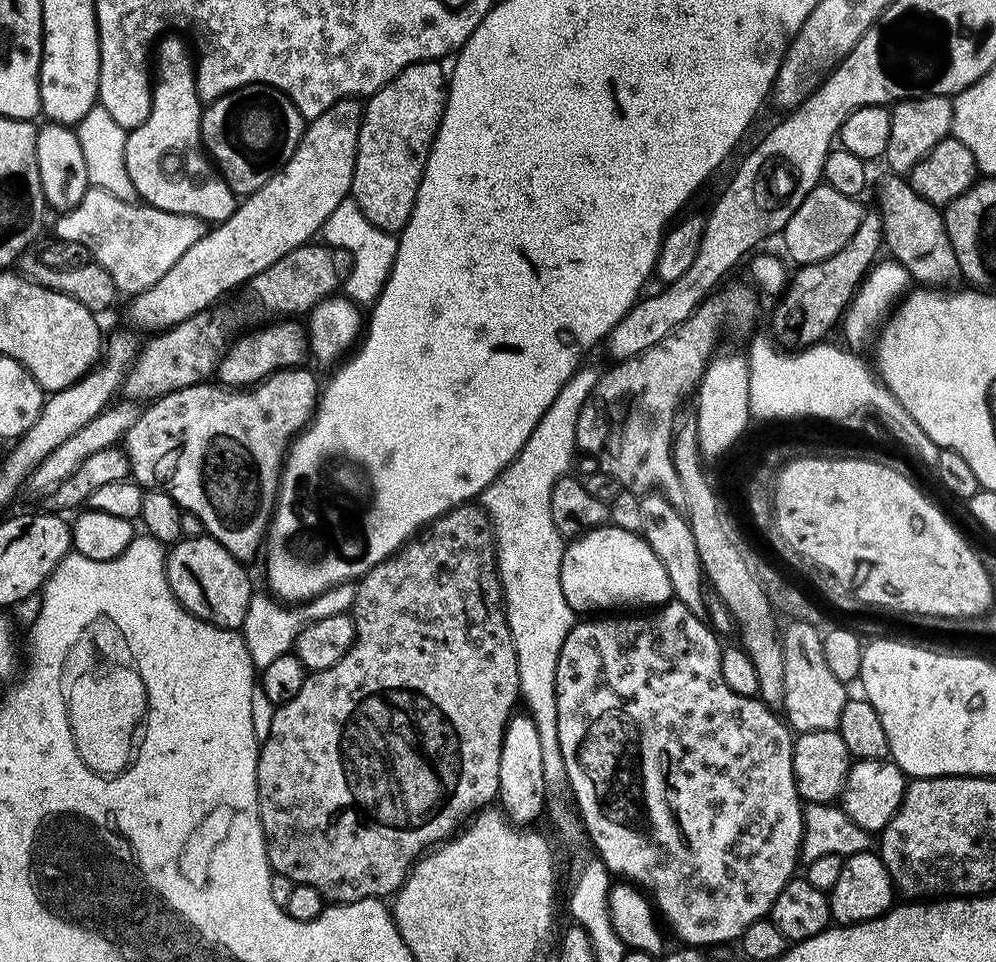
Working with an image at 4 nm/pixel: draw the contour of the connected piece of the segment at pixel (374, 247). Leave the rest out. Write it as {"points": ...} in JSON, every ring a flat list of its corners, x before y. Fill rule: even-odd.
{"points":[[351,196,344,198,334,212,327,218,321,229,323,241,333,249,346,250,352,258,352,270,342,282,342,290,349,300,358,306,370,306,380,296,384,284,392,272,393,260,397,256,399,239,389,232,375,227,365,215,362,214,356,200]]}

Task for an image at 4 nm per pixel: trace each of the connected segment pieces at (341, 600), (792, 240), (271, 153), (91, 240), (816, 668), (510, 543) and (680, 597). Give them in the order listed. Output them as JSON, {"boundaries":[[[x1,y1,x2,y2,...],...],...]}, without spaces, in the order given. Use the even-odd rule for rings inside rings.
{"boundaries":[[[341,586,331,592,324,592,317,596,315,600,307,601,296,613,293,614,292,620,296,624,288,624,288,612,283,603,277,602,271,595,254,594,250,598,250,606,246,610,244,627,242,635,246,642,246,650,252,659,252,667,262,670,274,662,283,652,289,651,295,645,296,637,299,636,301,626,322,618,330,618,330,614,339,612,348,612,352,607,353,589,348,586]],[[818,186,810,190,808,197,794,210,794,218,786,222,782,233,784,248,793,260,793,265,822,262,822,258,830,258,837,250,842,250,846,242,850,242,850,234,854,234,855,224,862,222,865,209,860,208,861,201,855,196,838,194,838,190,827,186]],[[268,84,259,85,255,91,237,90,219,96,203,109,202,116,205,121,213,120,214,123,221,124,232,135,233,142,240,144,233,152,220,152,214,156,220,175,240,198,245,198,266,185,275,172,286,166,306,127,298,106,294,106,294,102,284,92,279,92],[252,92,256,92,260,104,255,104,256,96]],[[92,186,69,212,57,215,56,236,68,244,81,244,91,259,110,274,121,293,144,292,178,258,206,233,205,223,190,215,163,212,143,202,114,198,106,190]],[[805,620,786,623,782,628,782,647,784,649,784,706,783,719,793,733,813,732,814,730,839,729,842,706,850,698,849,685,834,678,826,657,822,654,824,641,821,629,808,625]],[[581,366,569,378,562,390,558,390,558,398,550,402,546,414,534,426,530,438,522,446,522,450,502,471,490,482,490,486,482,493,482,507,492,521,492,531,496,533,496,568,500,571,500,585,504,591,504,606,508,613,508,625,512,631,512,641,516,647,518,658,518,678,520,679,520,695,523,703,528,703,526,712,537,724,538,737,542,746,542,767,547,788,546,816,556,823,560,836,568,844,576,844,582,840,582,825,574,811,570,799,570,789,566,778,566,762,562,762,562,750,558,746,558,706,556,705,556,663,562,650,562,642,566,642,566,634,570,634,574,623,574,613,570,602,562,594,560,567,564,557,565,545,562,537,554,526,554,518,550,518,550,490,554,490,554,482,558,482,569,471,572,455,577,455,576,427,578,414,582,414,582,406,592,399,592,392,598,386,601,369]],[[656,492,647,493,641,499,641,510,642,535,654,550,654,554,658,555,659,561,666,567,675,599,686,606,695,616,705,617,708,612,708,601,706,602,704,594,706,579,701,570,693,531,690,530,687,517,678,514,665,497]]]}

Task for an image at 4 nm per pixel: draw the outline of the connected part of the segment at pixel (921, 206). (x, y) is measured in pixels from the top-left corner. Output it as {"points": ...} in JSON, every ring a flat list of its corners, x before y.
{"points":[[887,175,881,178,876,188,876,200,880,203,878,211,884,231,884,248,892,251,891,259,901,264,917,285,933,290,955,285,952,283,961,279,960,267,948,241,943,211,937,205,926,202,922,194,908,185,903,175]]}

